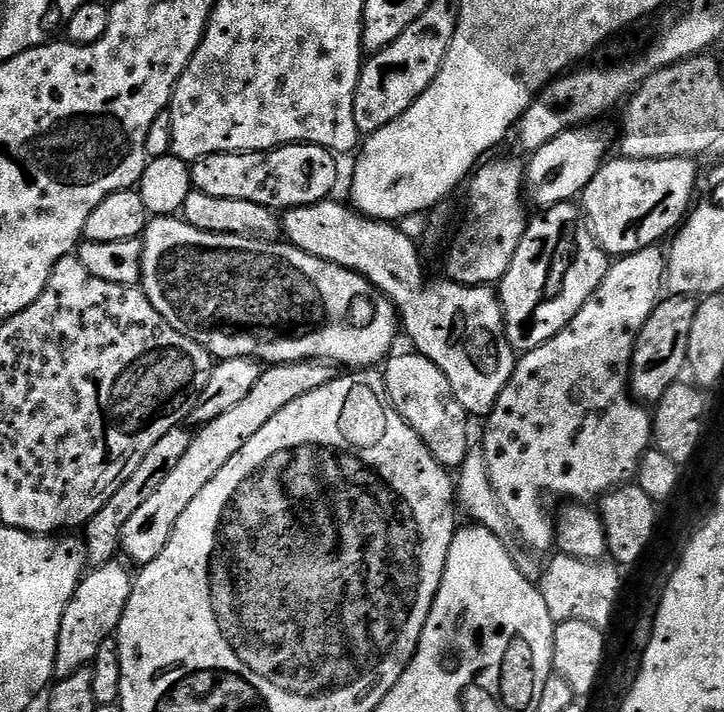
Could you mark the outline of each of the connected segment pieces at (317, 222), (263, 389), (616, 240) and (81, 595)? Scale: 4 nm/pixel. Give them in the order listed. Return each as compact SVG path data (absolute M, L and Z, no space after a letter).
M329 198L310 206L287 209L282 216L283 239L314 258L322 258L366 277L396 307L402 321L403 335L405 332L412 339L416 347L413 349L419 355L430 358L430 362L434 362L434 366L446 374L446 382L450 382L454 398L458 398L469 417L488 417L498 402L498 394L502 394L506 382L510 382L518 359L504 336L504 311L499 295L488 286L471 288L468 284L455 284L447 278L439 278L433 284L428 284L424 277L424 260L416 249L419 248L417 241L406 238L395 223L369 220L347 203L335 204L334 201Z
M303 360L265 367L258 382L254 382L254 390L246 394L243 402L238 402L238 406L226 410L226 414L214 418L214 422L203 425L193 435L190 450L182 454L178 466L174 466L174 470L162 478L162 486L158 486L158 490L150 494L150 499L143 506L138 506L130 522L126 522L126 530L122 530L120 539L120 552L128 555L127 559L133 565L136 563L136 566L154 562L154 558L166 550L166 542L170 542L170 534L174 534L178 518L182 518L186 506L198 498L206 482L210 482L210 478L214 478L214 474L218 474L218 470L222 470L222 466L226 466L226 462L230 462L230 458L234 458L234 454L238 454L238 450L242 450L242 446L246 446L246 442L250 442L250 438L254 438L254 434L258 434L258 430L262 430L262 426L266 426L274 414L278 414L278 410L290 406L294 398L302 398L302 394L310 394L310 390L326 386L337 376L337 369L322 360Z
M687 156L661 160L615 159L605 162L598 170L598 174L590 178L590 182L584 187L579 197L578 204L582 209L582 216L587 223L588 230L598 242L601 250L608 253L609 257L619 258L634 254L643 248L659 245L664 235L667 237L675 233L684 223L694 204L692 195L696 192L697 161Z
M115 559L92 568L74 590L62 614L62 626L58 626L58 646L52 671L56 680L70 678L70 674L78 674L78 670L89 667L102 642L117 635L134 583L133 573L128 573L129 565L120 563Z

